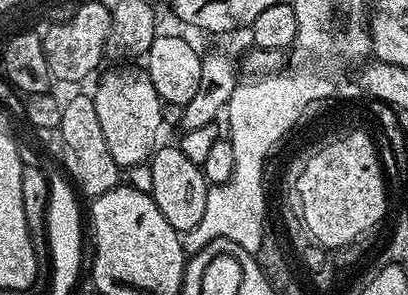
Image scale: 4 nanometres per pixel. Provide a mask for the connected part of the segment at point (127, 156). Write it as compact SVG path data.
M118 65L106 72L101 84L93 92L98 121L101 122L103 137L114 161L122 169L145 164L157 146L158 133L163 128L163 102L154 89L145 68L138 65Z

